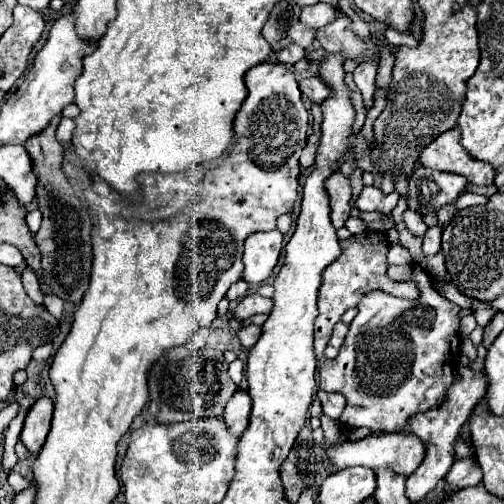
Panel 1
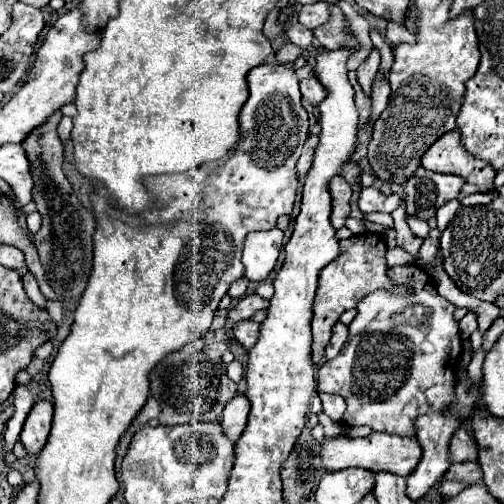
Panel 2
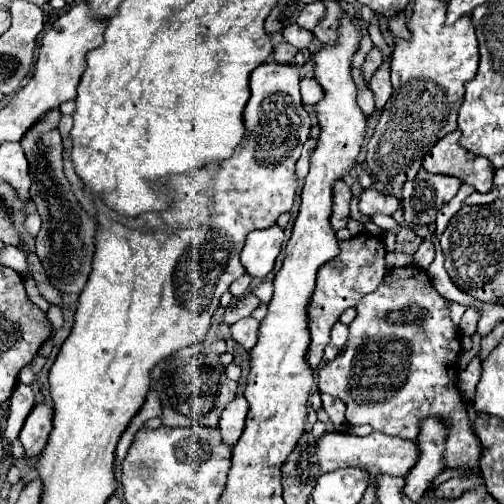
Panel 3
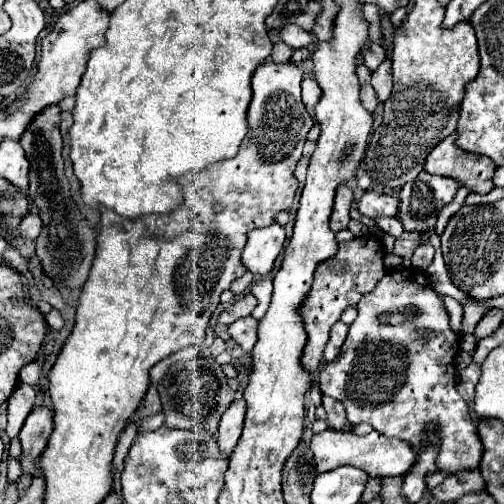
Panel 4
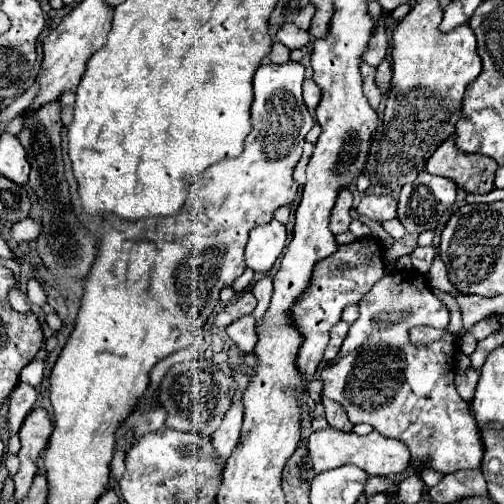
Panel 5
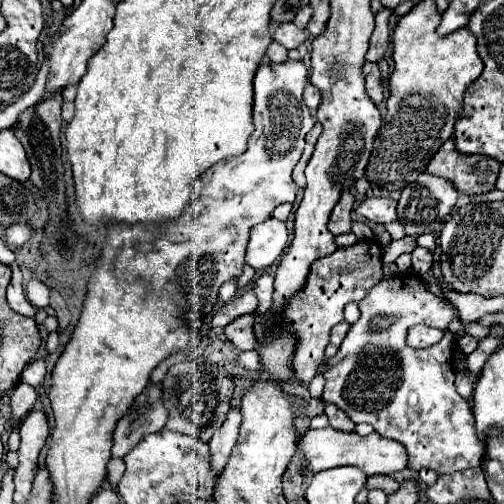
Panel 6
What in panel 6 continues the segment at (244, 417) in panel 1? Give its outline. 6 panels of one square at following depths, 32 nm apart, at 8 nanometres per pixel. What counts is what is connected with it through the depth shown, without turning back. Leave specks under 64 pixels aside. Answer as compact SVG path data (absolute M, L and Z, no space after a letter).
M232 406L224 424L214 432L214 436L208 442L210 448L212 448L212 470L216 474L222 472L222 468L226 466L226 462L230 458L230 452L232 452L232 448L236 444L236 438L238 438L240 422L242 422L240 408Z

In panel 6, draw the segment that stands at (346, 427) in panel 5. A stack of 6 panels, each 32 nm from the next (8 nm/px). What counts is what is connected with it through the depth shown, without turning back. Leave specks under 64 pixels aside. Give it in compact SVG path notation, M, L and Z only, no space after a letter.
M326 402L326 416L328 416L328 422L332 428L336 430L344 430L344 432L352 432L354 430L354 422L346 416L344 410L340 410L336 404L330 404Z

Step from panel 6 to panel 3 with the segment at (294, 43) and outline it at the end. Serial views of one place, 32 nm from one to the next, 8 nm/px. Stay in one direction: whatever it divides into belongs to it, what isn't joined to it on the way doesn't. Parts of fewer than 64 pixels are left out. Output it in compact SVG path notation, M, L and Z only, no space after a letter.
M292 24L292 26L284 28L284 32L282 32L282 38L284 38L286 42L294 44L296 48L304 50L304 48L308 48L308 46L312 44L312 40L314 40L314 34L312 34L310 30L304 30L304 28L302 28L302 26L298 26L298 24Z

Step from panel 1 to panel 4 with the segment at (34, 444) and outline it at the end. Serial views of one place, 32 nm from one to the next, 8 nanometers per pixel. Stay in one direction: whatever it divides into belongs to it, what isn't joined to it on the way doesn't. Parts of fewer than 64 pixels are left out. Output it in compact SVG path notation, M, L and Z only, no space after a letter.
M36 406L28 414L28 418L18 434L18 438L22 442L22 456L20 456L22 476L16 482L20 486L20 494L32 482L32 470L36 468L32 458L38 458L42 454L50 434L52 434L52 410L46 406Z

